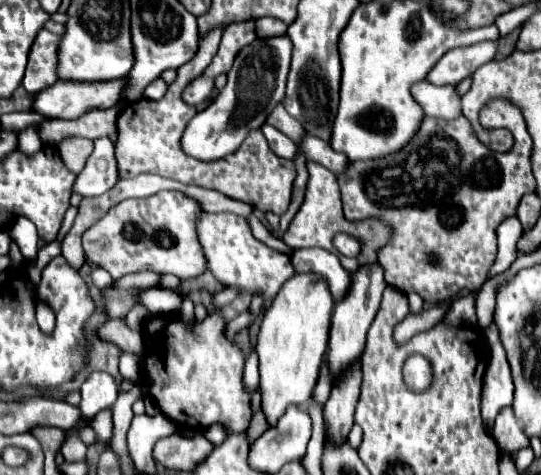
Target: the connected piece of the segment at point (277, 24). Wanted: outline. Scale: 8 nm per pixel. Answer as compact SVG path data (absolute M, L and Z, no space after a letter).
M259 19L259 21L255 21L255 25L257 25L257 37L261 37L261 39L279 37L279 35L287 33L287 25L277 19Z

